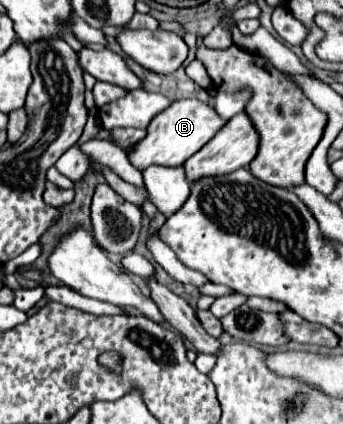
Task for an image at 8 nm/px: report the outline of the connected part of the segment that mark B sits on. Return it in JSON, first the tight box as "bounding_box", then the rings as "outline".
{"bounding_box":[128,99,224,171],"outline":[[[198,99],[174,101],[166,111],[162,111],[150,121],[146,135],[130,147],[128,159],[138,171],[144,171],[150,165],[180,167],[188,157],[192,157],[200,147],[204,147],[222,125],[224,121],[216,115],[214,107],[210,105],[204,105]]]}

